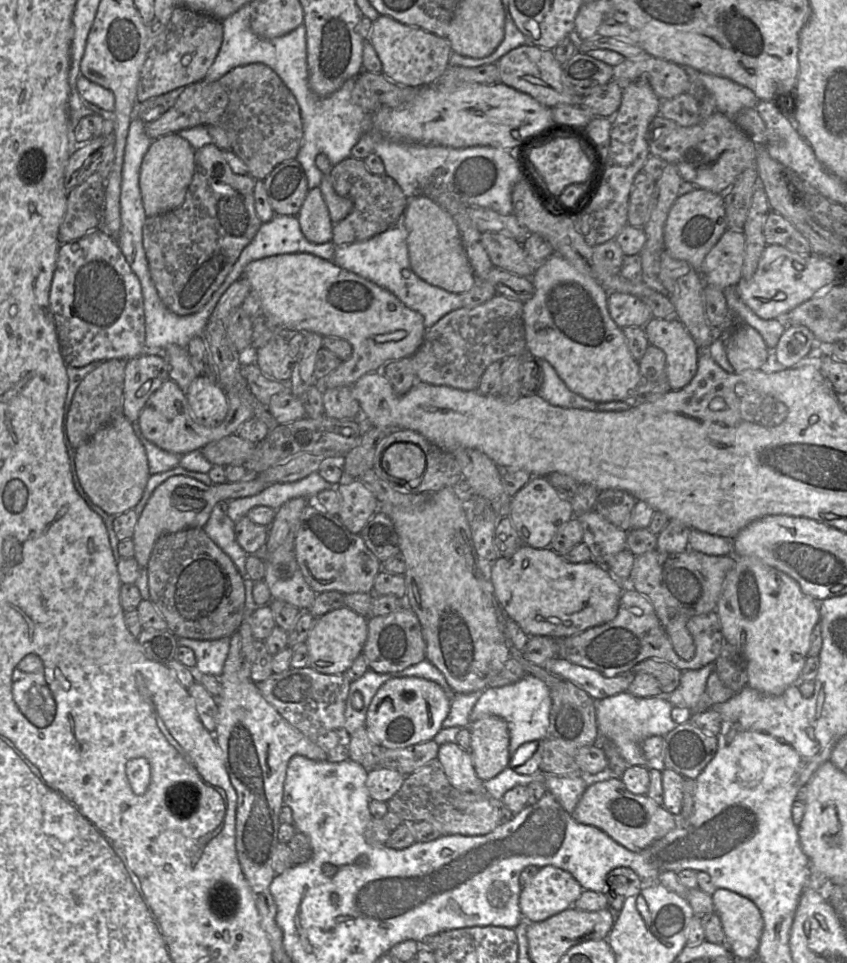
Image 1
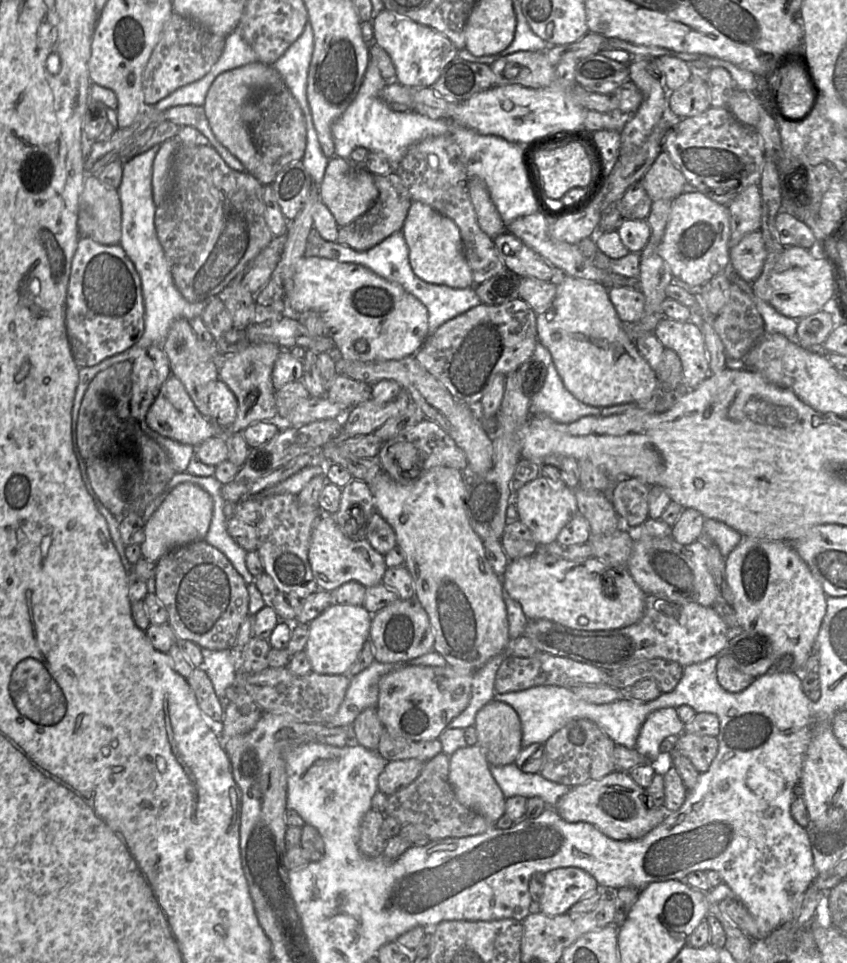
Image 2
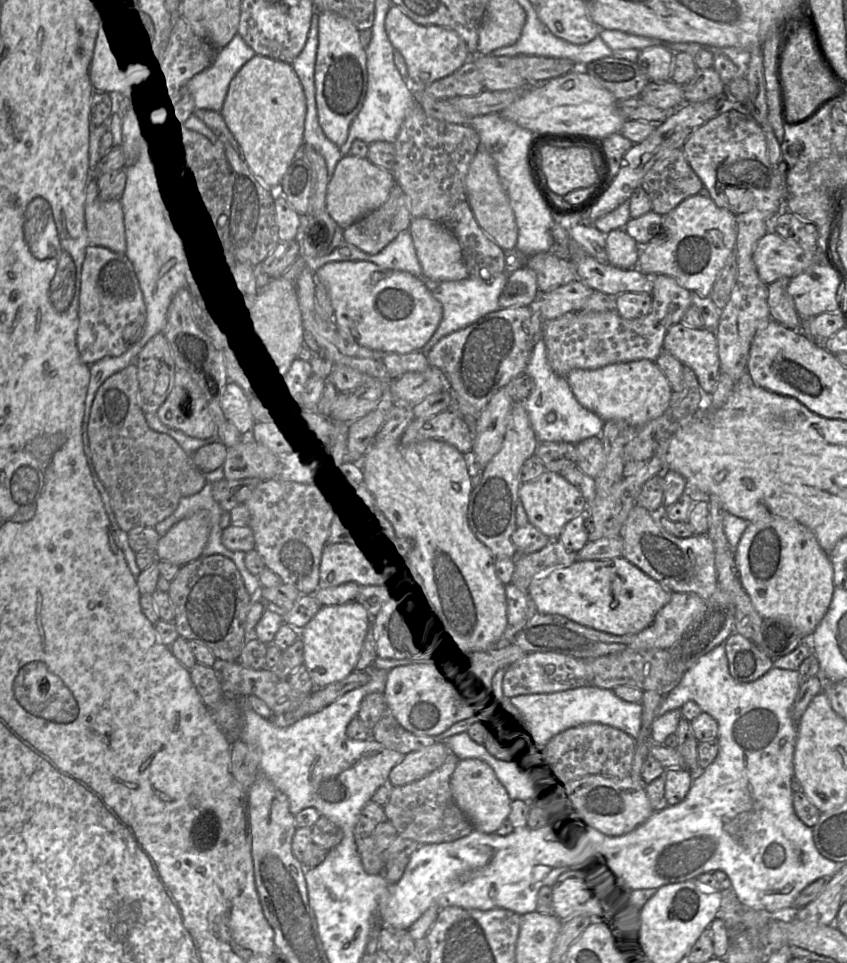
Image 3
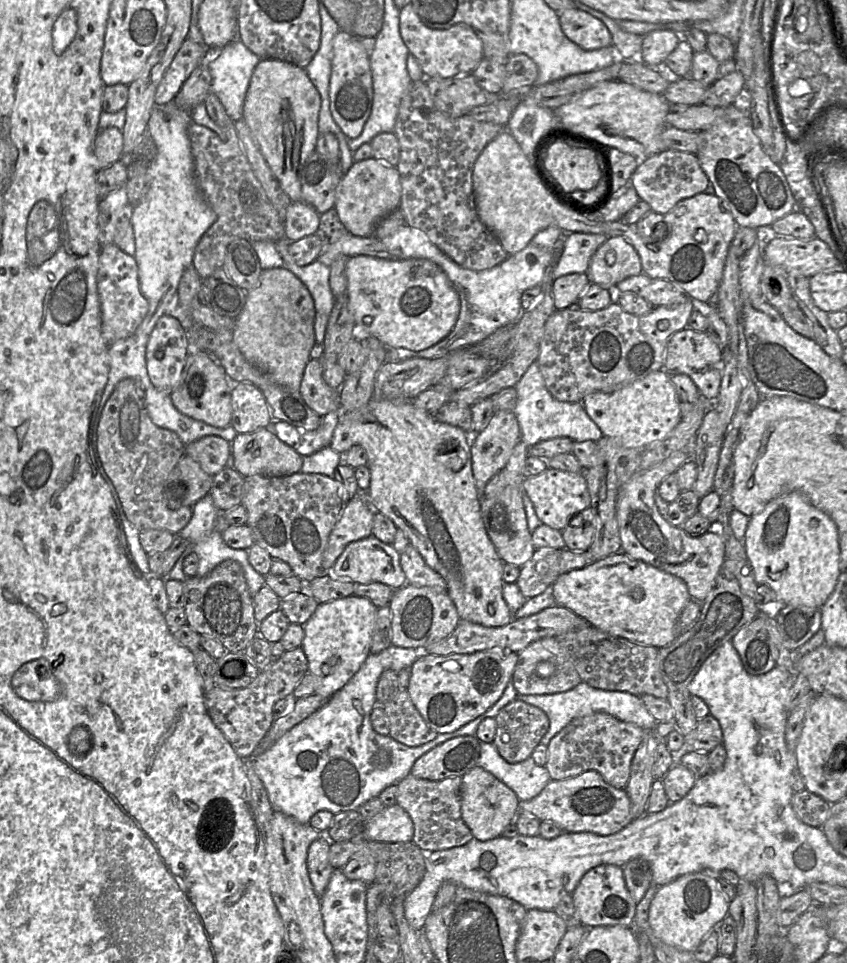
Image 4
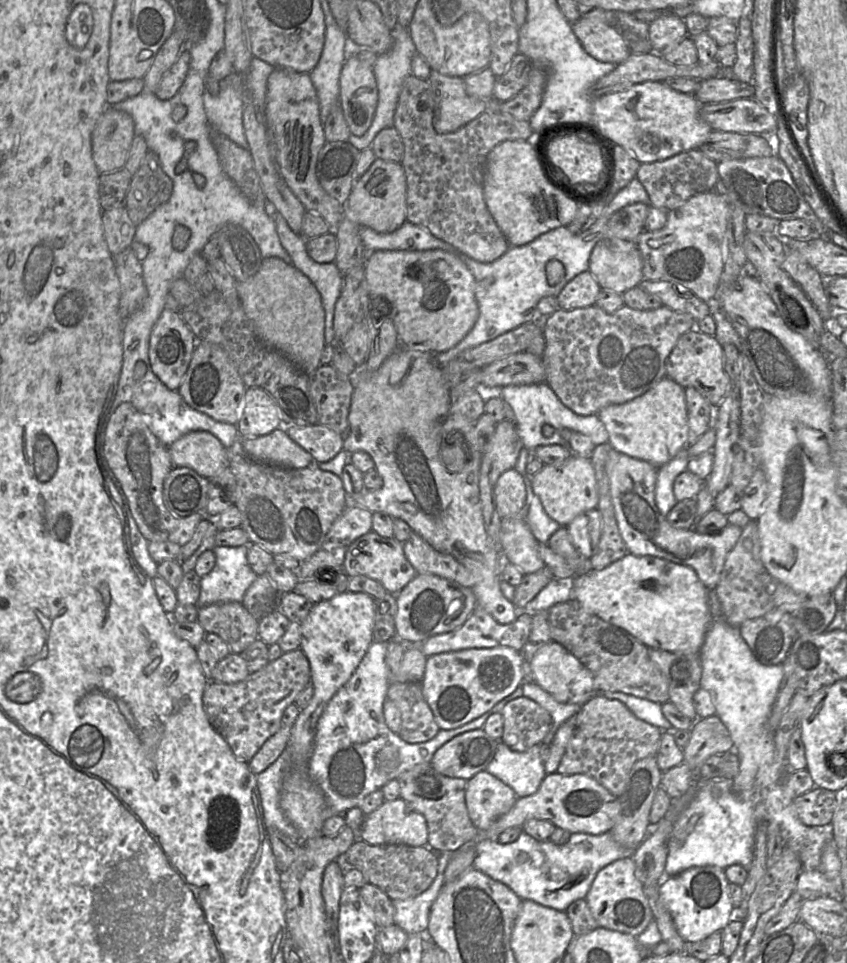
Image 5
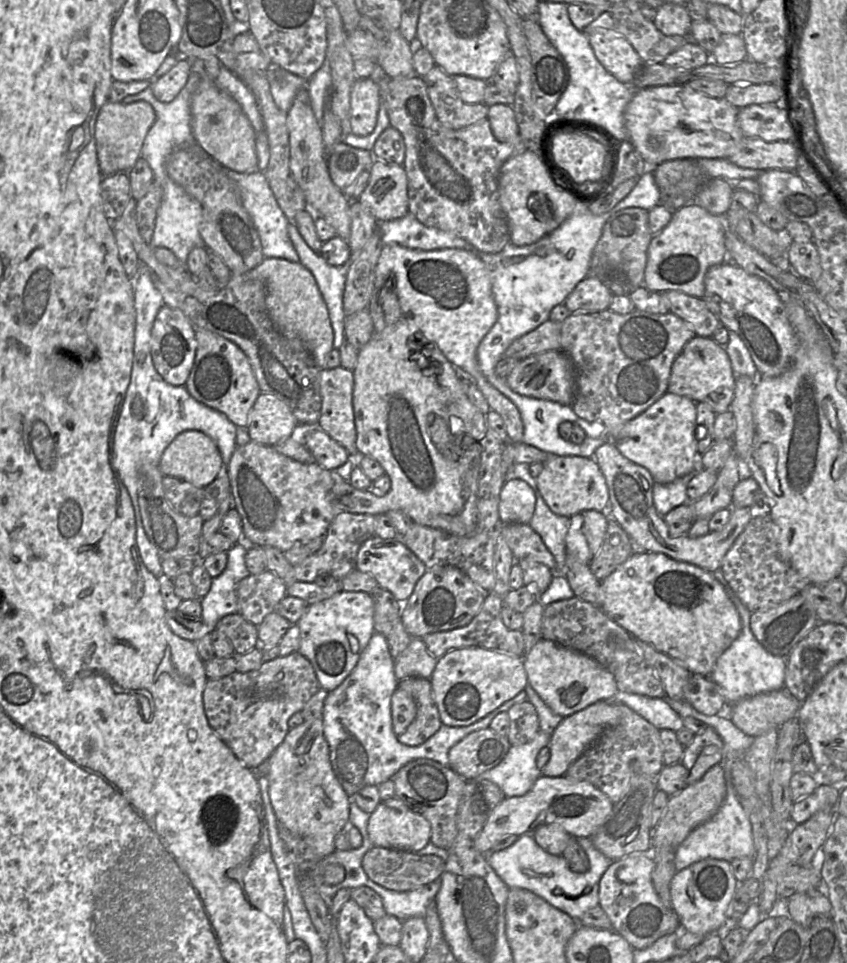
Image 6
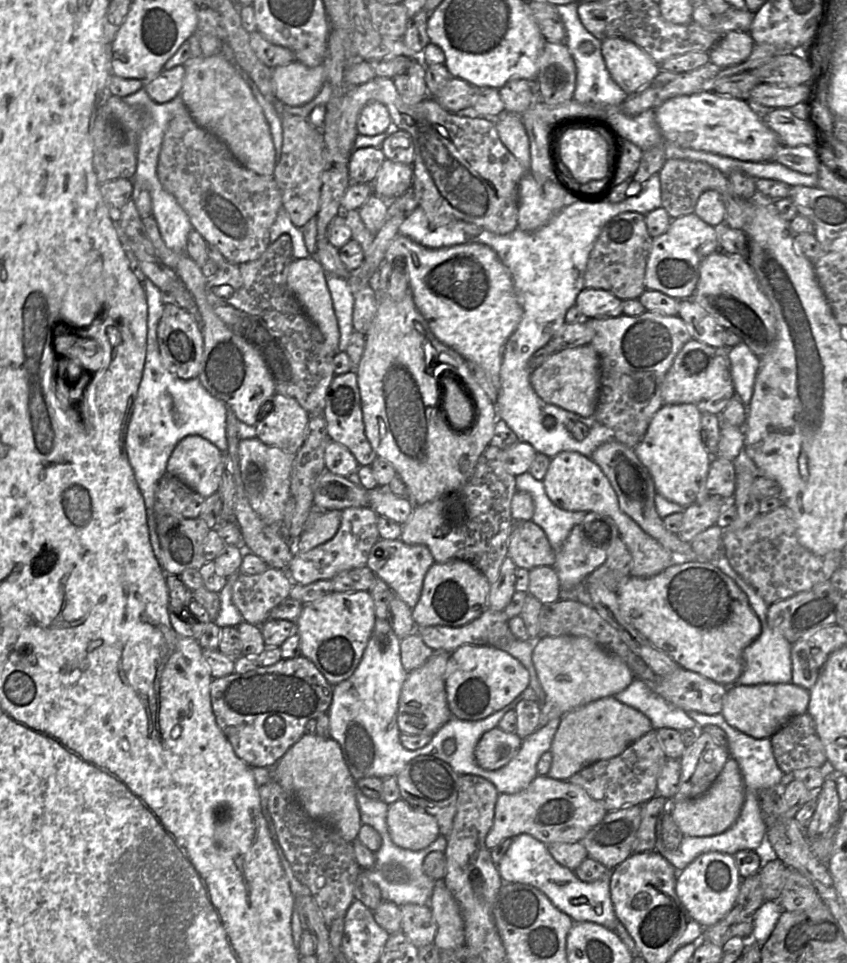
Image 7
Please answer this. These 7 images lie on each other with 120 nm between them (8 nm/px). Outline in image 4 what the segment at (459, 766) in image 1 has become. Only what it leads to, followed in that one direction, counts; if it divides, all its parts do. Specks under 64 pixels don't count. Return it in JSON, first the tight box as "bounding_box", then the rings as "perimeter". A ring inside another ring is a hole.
{"bounding_box":[461,766,519,841],"perimeter":[[[475,766],[461,776],[461,816],[473,837],[487,841],[501,836],[518,814],[519,799],[503,782],[482,767]]]}

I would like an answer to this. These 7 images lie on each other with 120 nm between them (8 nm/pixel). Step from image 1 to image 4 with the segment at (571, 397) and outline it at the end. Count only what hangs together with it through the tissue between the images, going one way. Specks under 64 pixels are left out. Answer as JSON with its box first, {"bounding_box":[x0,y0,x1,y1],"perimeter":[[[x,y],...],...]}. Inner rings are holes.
{"bounding_box":[513,360,602,447],"perimeter":[[[537,360],[529,366],[514,388],[517,392],[517,402],[513,412],[520,425],[521,440],[528,447],[560,437],[568,437],[574,442],[597,442],[602,438],[601,429],[589,417],[581,402],[559,401],[551,395],[545,386]]]}

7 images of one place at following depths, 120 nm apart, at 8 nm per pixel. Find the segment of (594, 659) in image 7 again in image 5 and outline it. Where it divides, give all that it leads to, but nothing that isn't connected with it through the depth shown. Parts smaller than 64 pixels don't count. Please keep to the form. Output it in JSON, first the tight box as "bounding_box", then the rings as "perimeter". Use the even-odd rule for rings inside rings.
{"bounding_box":[529,641,598,705],"perimeter":[[[554,641],[536,651],[529,665],[529,674],[532,682],[560,703],[584,705],[598,693],[591,672],[565,647]]]}

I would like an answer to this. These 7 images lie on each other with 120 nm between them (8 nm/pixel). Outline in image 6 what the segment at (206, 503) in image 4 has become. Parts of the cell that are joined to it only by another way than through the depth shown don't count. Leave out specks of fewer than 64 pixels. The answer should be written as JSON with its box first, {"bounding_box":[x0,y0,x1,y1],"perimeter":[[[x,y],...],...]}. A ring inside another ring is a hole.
{"bounding_box":[199,542,250,631],"perimeter":[[[240,542],[228,550],[224,571],[212,579],[209,592],[199,599],[206,631],[214,631],[224,616],[238,613],[238,583],[250,575],[245,562],[249,546]]]}

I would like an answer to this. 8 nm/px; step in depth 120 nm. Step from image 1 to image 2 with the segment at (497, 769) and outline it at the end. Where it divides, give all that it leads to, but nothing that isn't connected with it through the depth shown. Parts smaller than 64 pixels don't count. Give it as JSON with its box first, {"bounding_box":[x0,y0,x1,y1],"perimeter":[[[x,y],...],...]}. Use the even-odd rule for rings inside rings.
{"bounding_box":[474,700,522,766],"perimeter":[[[492,700],[482,707],[474,724],[477,745],[490,766],[515,763],[522,750],[522,728],[517,712],[508,704]]]}

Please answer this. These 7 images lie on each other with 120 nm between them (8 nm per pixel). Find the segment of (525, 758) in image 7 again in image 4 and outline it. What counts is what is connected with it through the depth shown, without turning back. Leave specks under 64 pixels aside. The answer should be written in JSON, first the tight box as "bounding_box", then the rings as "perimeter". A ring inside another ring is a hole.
{"bounding_box":[477,742,551,802],"perimeter":[[[480,742],[477,766],[508,786],[521,802],[536,797],[551,780],[545,766],[537,765],[531,757],[518,763],[508,763],[493,743]]]}

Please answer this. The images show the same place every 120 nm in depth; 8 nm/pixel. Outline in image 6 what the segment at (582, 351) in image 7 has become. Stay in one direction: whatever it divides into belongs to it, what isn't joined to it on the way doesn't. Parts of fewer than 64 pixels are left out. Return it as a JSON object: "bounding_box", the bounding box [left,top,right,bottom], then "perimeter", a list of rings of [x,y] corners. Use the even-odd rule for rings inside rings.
{"bounding_box":[505,350,574,406],"perimeter":[[[561,350],[546,351],[519,361],[505,382],[511,390],[526,397],[549,400],[565,406],[571,406],[574,400],[574,370],[569,358]]]}

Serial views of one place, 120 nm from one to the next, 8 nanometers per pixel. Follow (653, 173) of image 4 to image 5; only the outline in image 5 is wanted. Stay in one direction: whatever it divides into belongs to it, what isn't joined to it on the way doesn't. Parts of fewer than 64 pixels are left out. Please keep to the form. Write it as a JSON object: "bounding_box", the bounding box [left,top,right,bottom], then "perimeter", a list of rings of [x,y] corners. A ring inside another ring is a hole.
{"bounding_box":[636,149,719,211],"perimeter":[[[694,149],[665,160],[643,163],[637,171],[636,178],[644,186],[650,199],[650,206],[670,211],[697,194],[713,190],[719,181],[719,174],[717,163],[700,150]]]}

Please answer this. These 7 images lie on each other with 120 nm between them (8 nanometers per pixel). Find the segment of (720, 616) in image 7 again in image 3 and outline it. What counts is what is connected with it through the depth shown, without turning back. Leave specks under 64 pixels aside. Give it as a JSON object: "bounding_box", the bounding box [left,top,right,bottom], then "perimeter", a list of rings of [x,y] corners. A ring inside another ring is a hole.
{"bounding_box":[526,556,672,635],"perimeter":[[[622,556],[548,568],[532,579],[526,594],[536,612],[561,615],[613,635],[627,635],[647,628],[659,610],[670,601],[672,592]]]}

